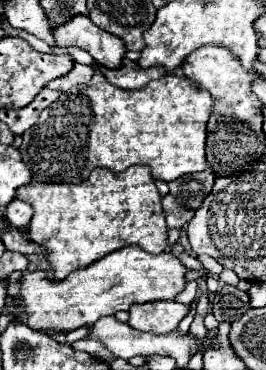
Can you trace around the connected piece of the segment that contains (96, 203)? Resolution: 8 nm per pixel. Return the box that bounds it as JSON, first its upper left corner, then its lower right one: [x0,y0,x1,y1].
[16,165,168,281]

